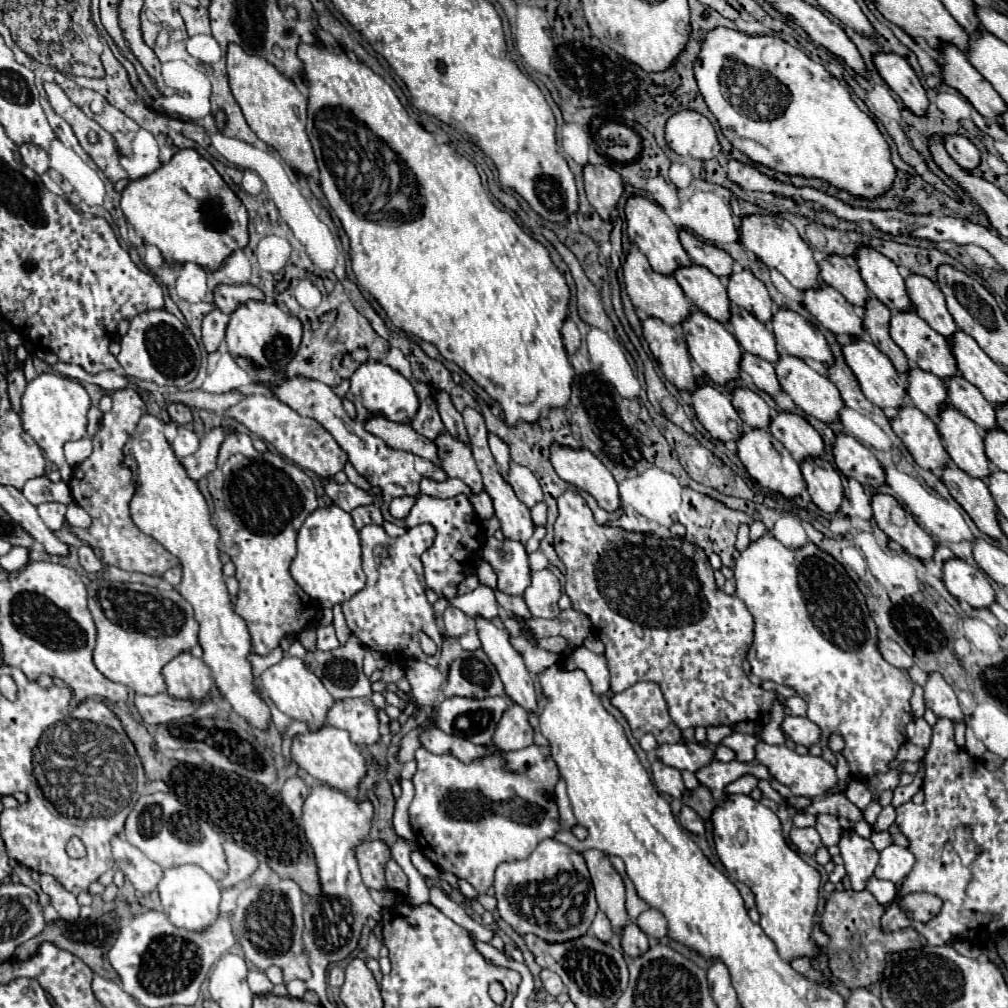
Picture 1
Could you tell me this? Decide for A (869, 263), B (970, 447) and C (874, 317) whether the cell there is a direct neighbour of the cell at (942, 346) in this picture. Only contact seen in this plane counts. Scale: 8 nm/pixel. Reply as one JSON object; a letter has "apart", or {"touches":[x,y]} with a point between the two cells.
{"A":{"touches":[901,309]},"B":"apart","C":{"touches":[896,343]}}

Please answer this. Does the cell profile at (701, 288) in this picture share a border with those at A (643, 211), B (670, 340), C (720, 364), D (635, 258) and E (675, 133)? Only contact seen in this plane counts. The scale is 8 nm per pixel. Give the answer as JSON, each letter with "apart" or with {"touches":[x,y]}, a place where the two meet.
{"A":{"touches":[681,266]},"B":"apart","C":{"touches":[710,316]},"D":{"touches":[683,291]},"E":"apart"}

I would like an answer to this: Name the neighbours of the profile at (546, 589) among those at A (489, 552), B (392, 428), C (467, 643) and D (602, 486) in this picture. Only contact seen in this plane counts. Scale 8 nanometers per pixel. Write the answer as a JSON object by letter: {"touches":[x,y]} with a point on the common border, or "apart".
{"A":{"touches":[528,585]},"B":"apart","C":"apart","D":"apart"}

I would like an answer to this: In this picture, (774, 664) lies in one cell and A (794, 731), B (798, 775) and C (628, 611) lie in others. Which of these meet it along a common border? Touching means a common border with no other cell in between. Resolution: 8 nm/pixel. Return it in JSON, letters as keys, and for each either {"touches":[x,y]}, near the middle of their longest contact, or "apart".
{"A":{"touches":[818,726]},"B":{"touches":[827,761]},"C":{"touches":[753,621]}}

